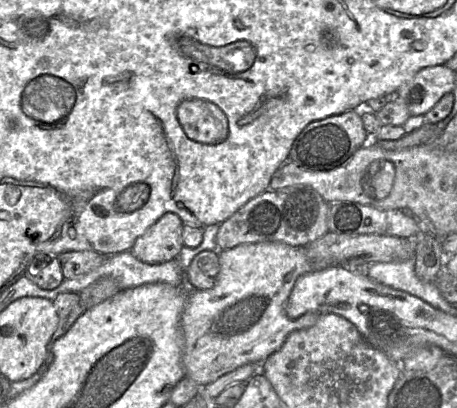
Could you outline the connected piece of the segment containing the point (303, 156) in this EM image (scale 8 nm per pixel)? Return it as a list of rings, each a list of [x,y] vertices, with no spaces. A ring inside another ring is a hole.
[[[348,110],[309,123],[293,141],[288,161],[306,170],[328,170],[346,162],[371,139],[363,126],[361,112]]]

